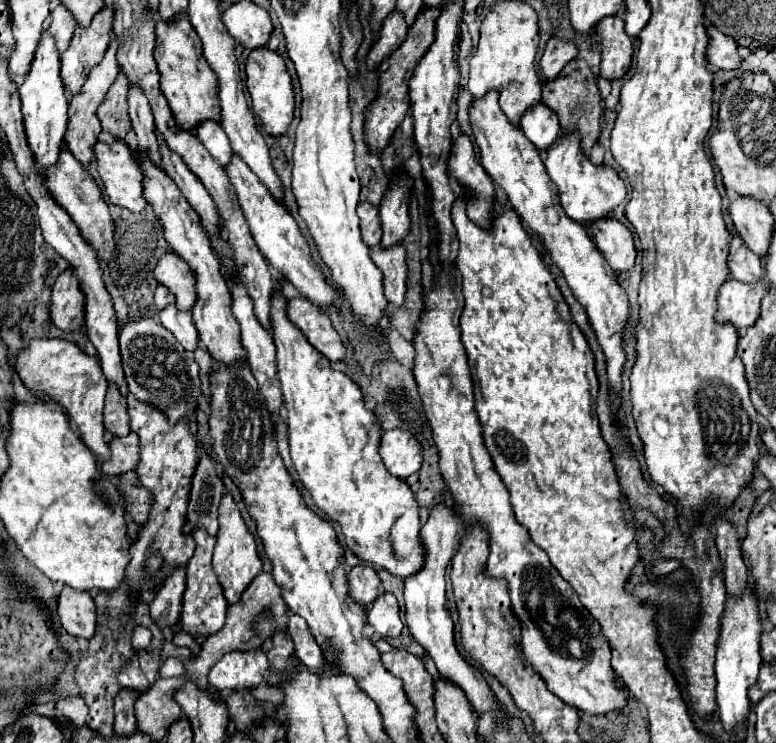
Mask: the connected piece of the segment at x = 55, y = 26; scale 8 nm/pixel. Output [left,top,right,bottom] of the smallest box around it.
[49,3,75,53]

